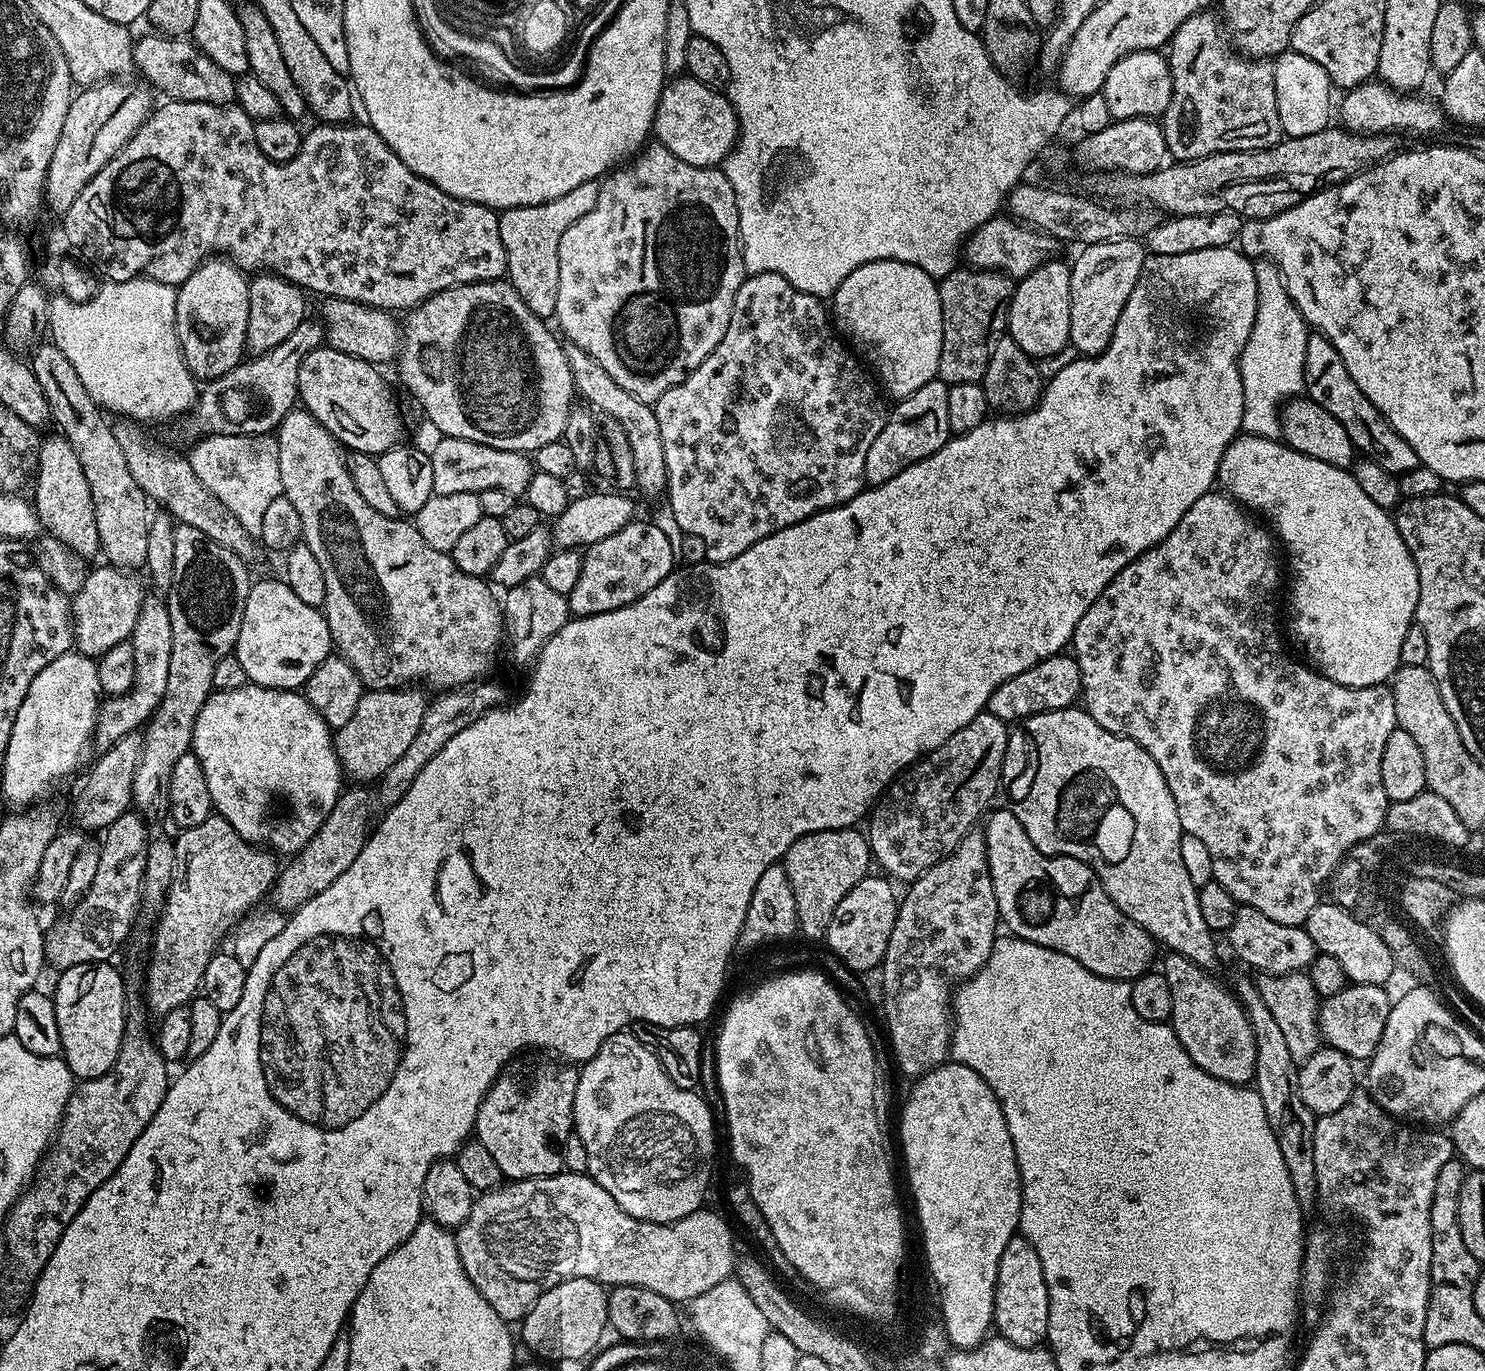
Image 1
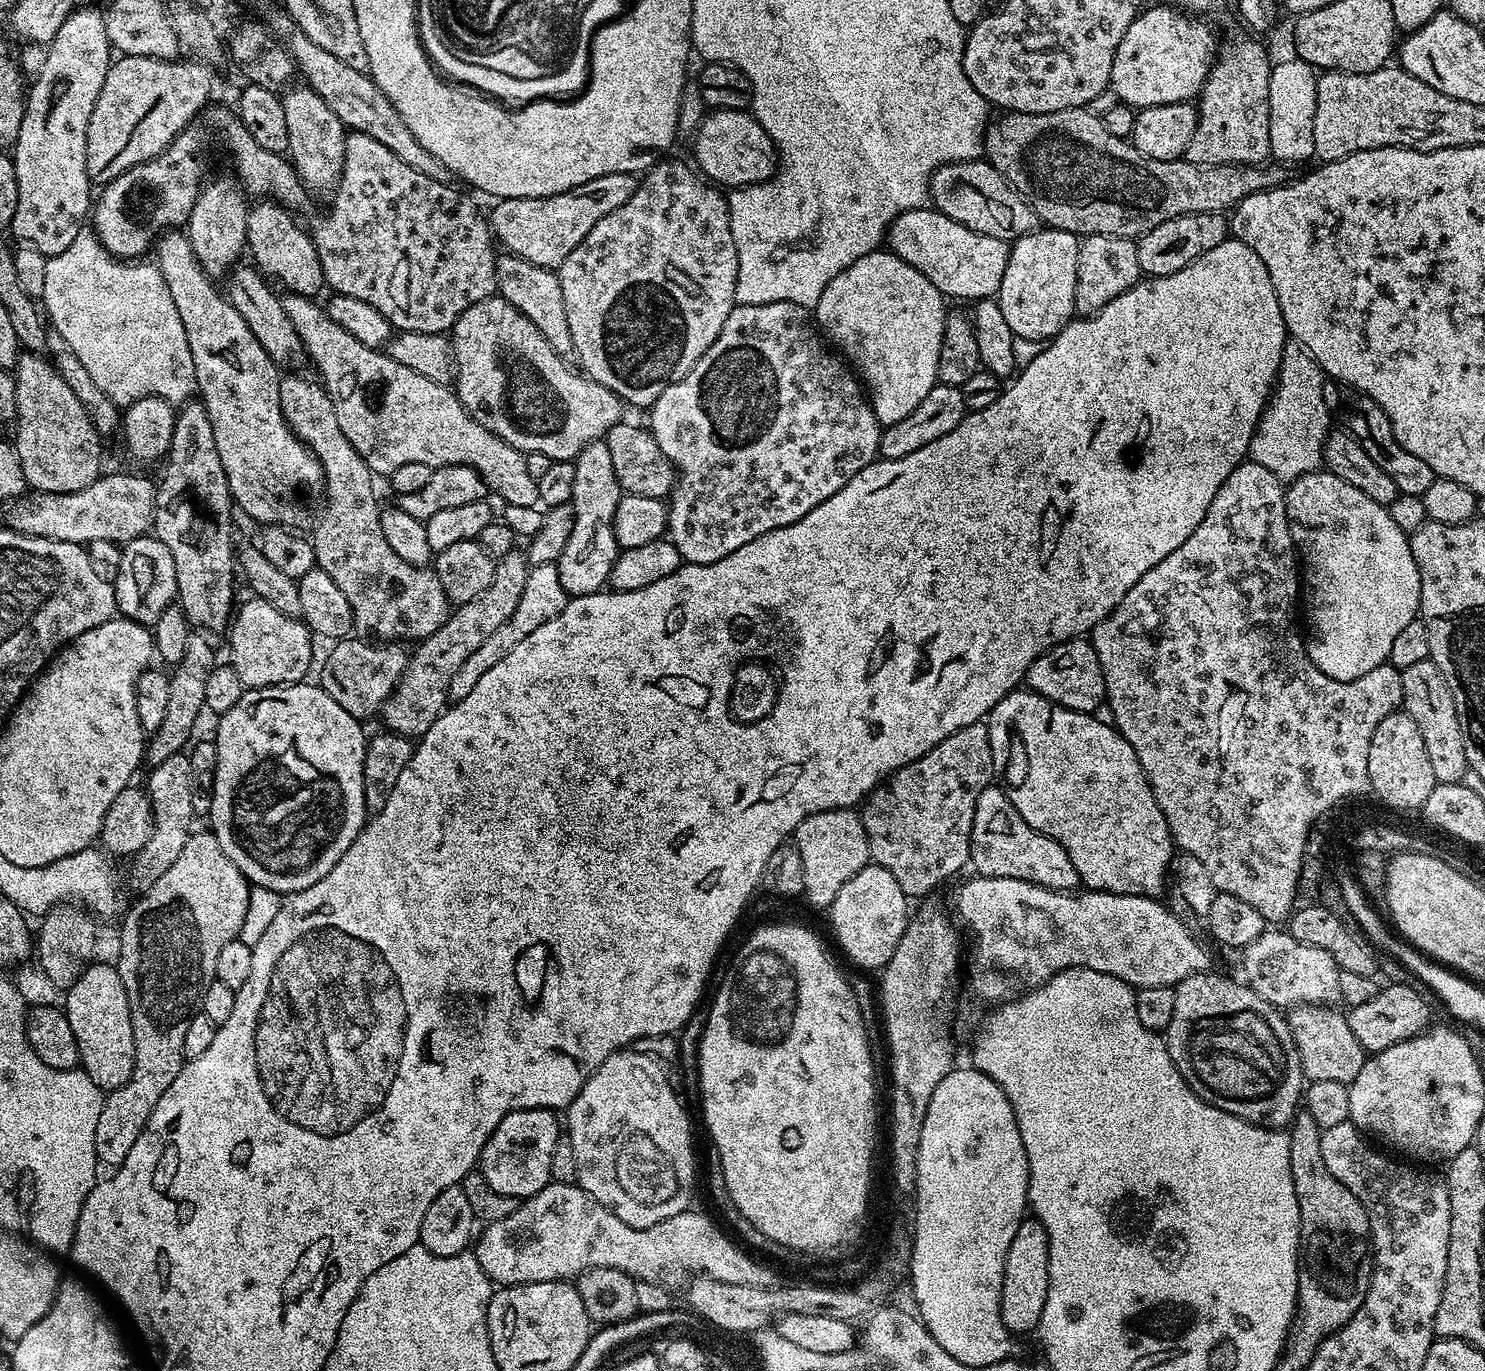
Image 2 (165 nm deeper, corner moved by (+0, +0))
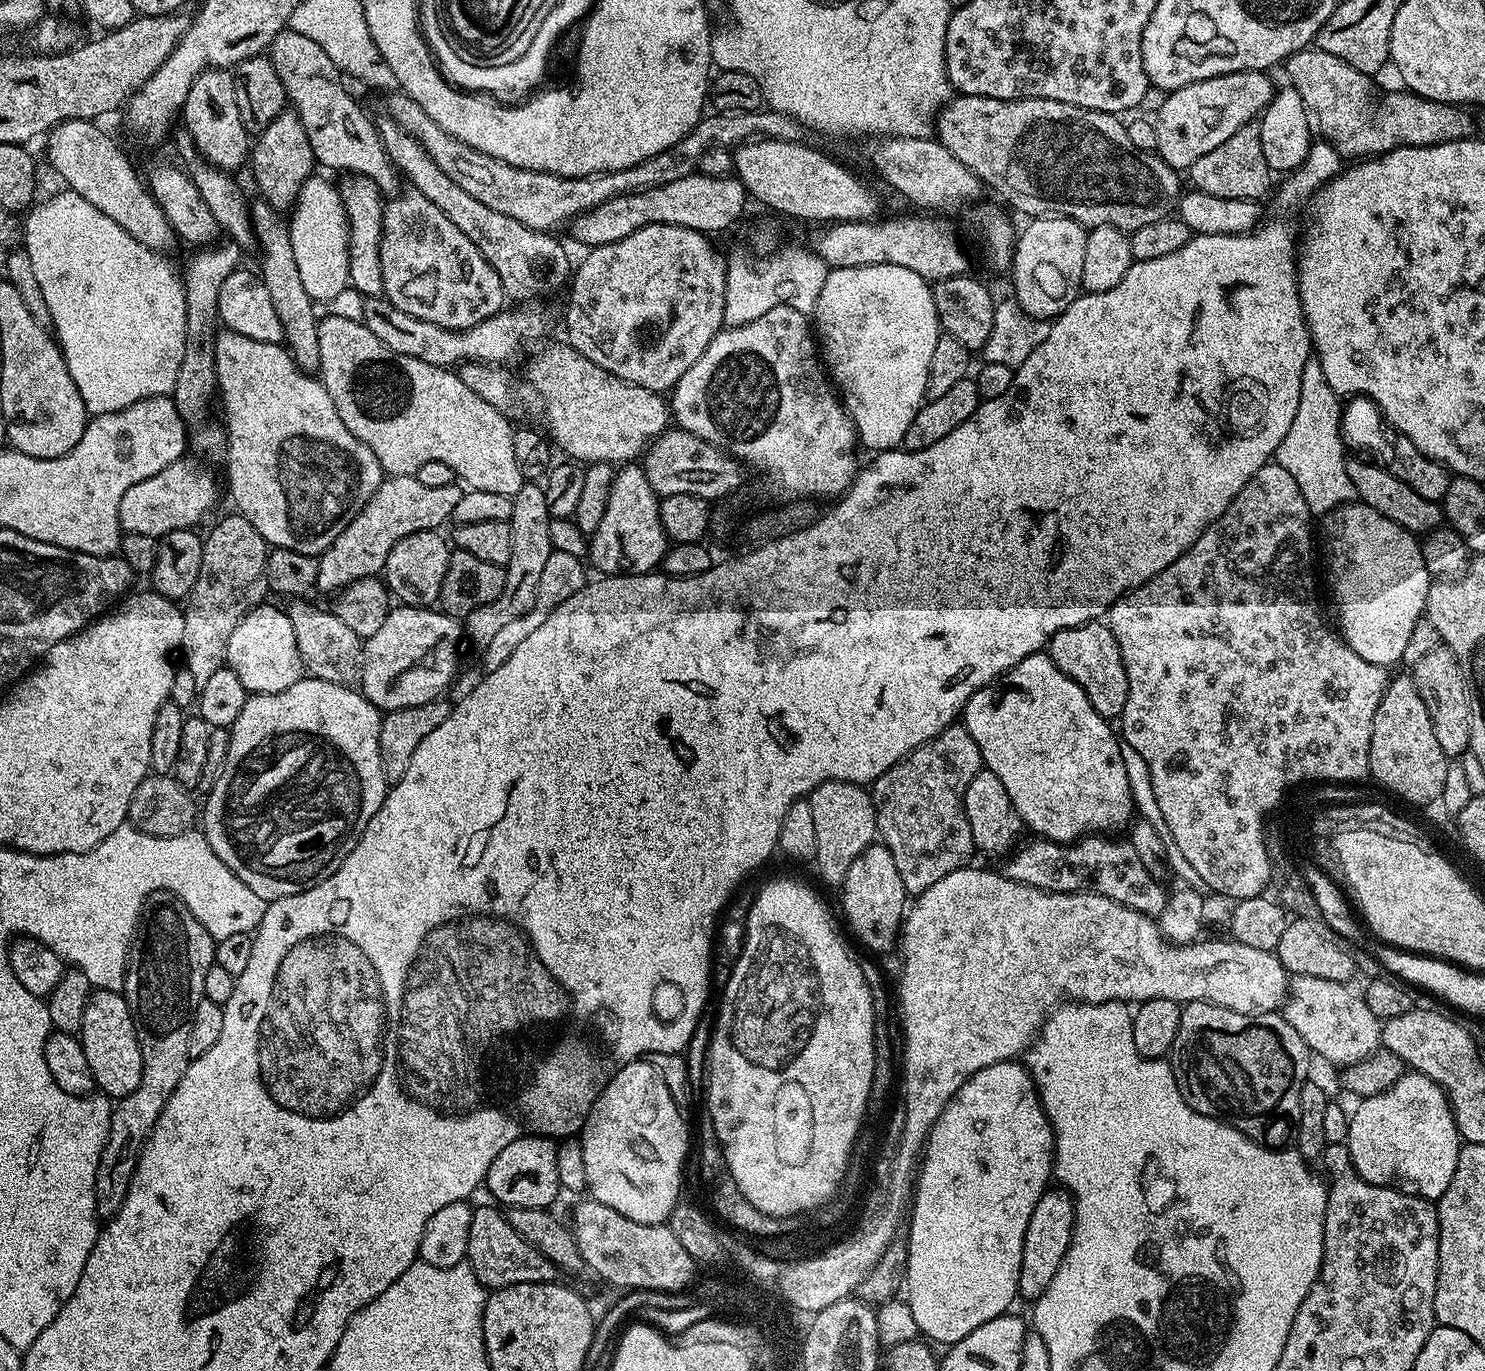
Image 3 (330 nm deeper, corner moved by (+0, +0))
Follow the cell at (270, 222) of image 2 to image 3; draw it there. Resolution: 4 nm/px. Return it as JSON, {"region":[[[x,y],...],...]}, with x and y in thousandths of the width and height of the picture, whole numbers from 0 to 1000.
{"region":[[[199,80],[187,83],[187,86],[172,100],[168,108],[168,123],[169,120],[170,127],[175,136],[174,142],[187,153],[196,152],[202,142],[202,136],[211,128],[213,122],[209,101],[206,101],[206,92],[203,92]]]}

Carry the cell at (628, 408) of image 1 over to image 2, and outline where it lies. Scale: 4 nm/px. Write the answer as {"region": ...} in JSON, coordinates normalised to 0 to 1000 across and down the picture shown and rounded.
{"region":[[[339,182],[334,188],[334,209],[336,215],[341,220],[343,220],[360,238],[362,238],[362,244],[370,249],[370,252],[376,260],[385,263],[388,258],[387,247],[384,247],[384,237],[381,235],[381,220],[378,217],[378,206],[376,201],[371,195],[360,194],[360,191],[354,191],[352,188],[345,187],[344,184]]]}

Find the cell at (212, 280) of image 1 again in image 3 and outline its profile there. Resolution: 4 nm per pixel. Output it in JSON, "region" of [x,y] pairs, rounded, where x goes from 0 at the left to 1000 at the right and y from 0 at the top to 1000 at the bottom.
{"region":[[[141,50],[133,57],[125,70],[123,90],[132,101],[132,108],[138,117],[152,124],[159,124],[156,123],[162,123],[164,120],[165,122],[168,114],[168,97],[163,89],[163,83],[160,83],[159,58],[156,52]]]}

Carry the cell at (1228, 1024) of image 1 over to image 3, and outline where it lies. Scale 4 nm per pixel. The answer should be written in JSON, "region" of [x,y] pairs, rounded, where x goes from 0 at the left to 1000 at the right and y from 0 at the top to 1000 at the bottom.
{"region":[[[801,731],[795,736],[793,754],[791,757],[788,775],[792,780],[792,791],[795,796],[807,813],[826,818],[852,837],[865,839],[873,831],[875,815],[874,798],[882,785],[881,770],[882,766],[879,760],[861,737],[836,740],[822,732]]]}

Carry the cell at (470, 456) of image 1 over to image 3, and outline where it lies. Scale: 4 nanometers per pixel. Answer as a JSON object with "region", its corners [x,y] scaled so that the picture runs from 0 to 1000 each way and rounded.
{"region":[[[279,346],[259,349],[255,357],[252,357],[249,366],[244,369],[238,381],[222,395],[219,403],[215,403],[212,431],[226,433],[230,429],[247,420],[255,421],[263,401],[265,401],[271,392],[279,388],[290,388],[296,386],[296,382],[304,379],[304,373],[308,369],[310,358],[310,354],[307,352],[303,354],[284,354]]]}

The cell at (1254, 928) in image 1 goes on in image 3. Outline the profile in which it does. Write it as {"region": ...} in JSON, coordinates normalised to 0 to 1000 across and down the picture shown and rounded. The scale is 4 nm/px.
{"region":[[[870,712],[869,726],[863,735],[863,740],[879,760],[884,768],[897,776],[907,778],[917,775],[930,764],[930,745],[923,740],[918,726],[910,724],[908,718],[896,716],[893,713]]]}

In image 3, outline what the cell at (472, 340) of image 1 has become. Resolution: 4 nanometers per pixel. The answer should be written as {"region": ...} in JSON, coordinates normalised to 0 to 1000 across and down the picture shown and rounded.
{"region":[[[382,249],[372,251],[367,257],[363,257],[358,260],[359,263],[356,265],[356,277],[361,282],[362,287],[366,289],[368,317],[376,329],[378,327],[380,330],[380,333],[388,337],[406,337],[413,340],[426,337],[451,311],[451,295],[445,287],[438,286],[437,283],[425,280],[405,270],[405,267],[389,258],[389,255],[387,255]]]}

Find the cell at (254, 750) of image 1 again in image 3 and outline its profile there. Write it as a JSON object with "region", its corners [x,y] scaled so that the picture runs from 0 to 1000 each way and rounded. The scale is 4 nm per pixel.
{"region":[[[203,495],[198,497],[189,505],[185,506],[170,506],[163,515],[163,521],[156,527],[155,532],[155,547],[152,550],[151,561],[148,563],[143,577],[139,578],[136,586],[136,606],[137,611],[141,614],[144,623],[174,652],[178,658],[182,658],[187,655],[193,655],[195,652],[205,651],[207,648],[211,648],[214,643],[222,640],[228,632],[238,620],[238,617],[242,613],[242,609],[246,605],[249,597],[255,594],[255,591],[259,586],[259,582],[261,580],[263,570],[259,567],[257,562],[257,553],[255,544],[255,535],[256,535],[256,526],[257,520],[255,516],[250,513],[244,505],[234,499],[226,499],[225,497],[217,497],[209,495]]]}

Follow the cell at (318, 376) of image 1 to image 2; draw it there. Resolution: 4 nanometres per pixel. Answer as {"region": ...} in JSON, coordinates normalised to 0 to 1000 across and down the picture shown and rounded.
{"region":[[[160,192],[153,199],[152,215],[154,220],[158,223],[158,226],[160,226],[160,229],[163,229],[163,232],[166,232],[166,238],[168,238],[168,241],[174,247],[174,249],[176,249],[176,254],[182,258],[187,267],[199,265],[202,262],[205,262],[205,250],[198,239],[198,235],[195,235],[193,226],[190,226],[189,216],[183,214],[183,210],[180,208],[182,206],[169,192],[167,192],[168,193],[164,192]]]}

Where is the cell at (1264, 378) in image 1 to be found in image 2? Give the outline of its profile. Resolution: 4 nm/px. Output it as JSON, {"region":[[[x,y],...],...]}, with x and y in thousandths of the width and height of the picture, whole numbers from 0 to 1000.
{"region":[[[869,247],[865,247],[859,279],[851,296],[851,301],[848,303],[842,327],[842,336],[847,337],[847,340],[853,340],[853,343],[857,344],[863,352],[873,350],[875,347],[886,344],[891,339],[892,321],[896,314],[896,310],[894,310],[896,295],[892,290],[892,279],[893,275],[889,271],[889,265],[884,260],[882,255],[879,255],[877,249]]]}

